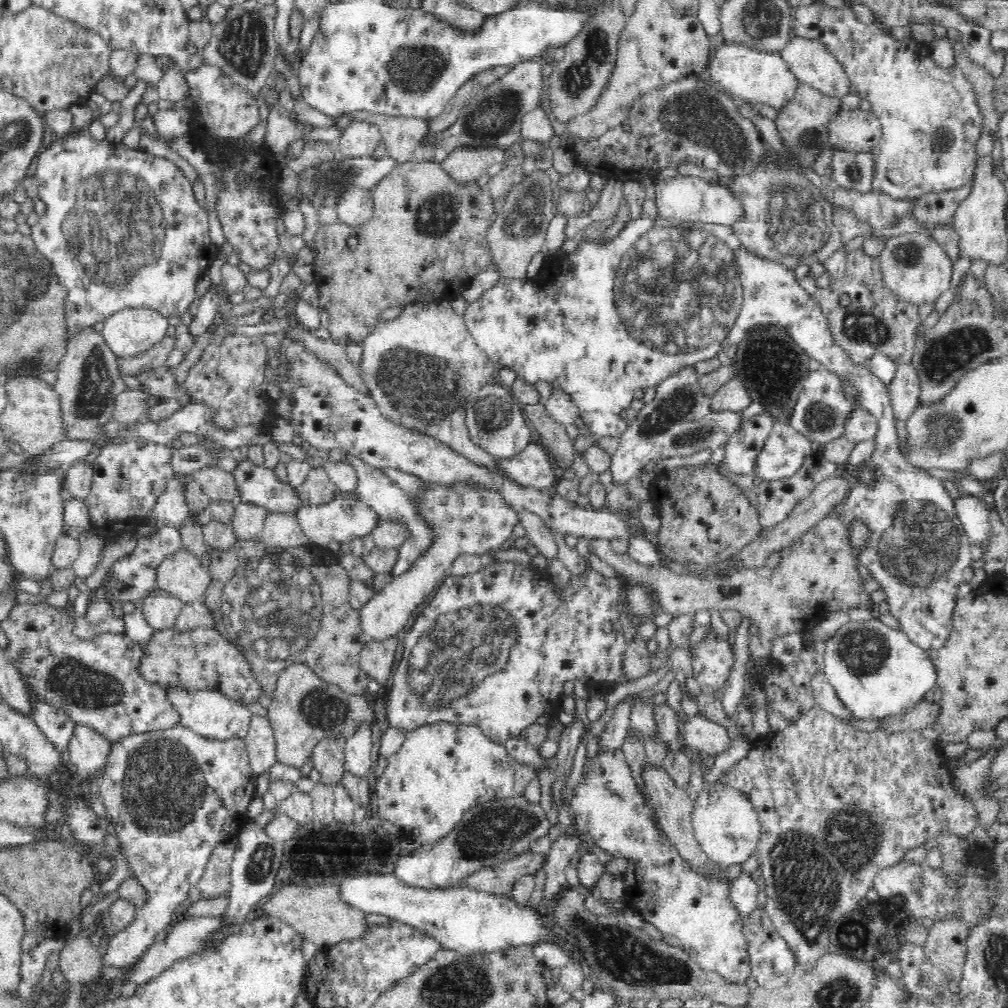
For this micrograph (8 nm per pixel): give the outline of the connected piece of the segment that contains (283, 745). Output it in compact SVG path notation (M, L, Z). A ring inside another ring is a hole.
M285 653L284 661L285 668L277 674L267 717L275 740L274 763L299 769L311 760L313 749L324 736L341 732L349 737L354 734L358 722L373 721L373 708L368 705L364 695L351 695L337 684L324 682L312 671L312 667L298 660L295 655Z

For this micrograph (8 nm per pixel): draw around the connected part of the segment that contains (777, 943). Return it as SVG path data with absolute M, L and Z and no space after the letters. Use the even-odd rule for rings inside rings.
M757 907L747 913L747 916L743 918L741 931L745 939L747 959L749 960L751 971L749 975L752 975L754 980L764 988L784 984L794 974L793 955L789 953L788 946L780 940L773 922L765 914L765 909L760 910Z

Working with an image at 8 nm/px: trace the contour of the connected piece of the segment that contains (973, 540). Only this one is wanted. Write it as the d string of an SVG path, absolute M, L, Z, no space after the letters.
M962 494L954 498L954 512L963 526L970 545L985 547L991 538L989 506L983 495Z

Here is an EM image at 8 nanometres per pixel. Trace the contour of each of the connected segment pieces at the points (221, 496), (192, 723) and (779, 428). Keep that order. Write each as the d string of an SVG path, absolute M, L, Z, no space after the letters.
M206 468L194 474L196 483L202 487L204 494L208 495L211 502L241 502L240 489L234 474L220 470L220 468Z
M165 684L164 698L176 712L176 724L190 729L201 737L226 739L233 735L243 738L248 730L248 720L251 712L246 704L237 699L222 694L216 690L192 690L184 686L167 686Z
M773 422L771 433L768 435L758 456L756 473L763 481L778 482L788 480L802 468L804 459L811 455L813 455L812 441L808 437L805 437L794 427L788 426L788 424Z

